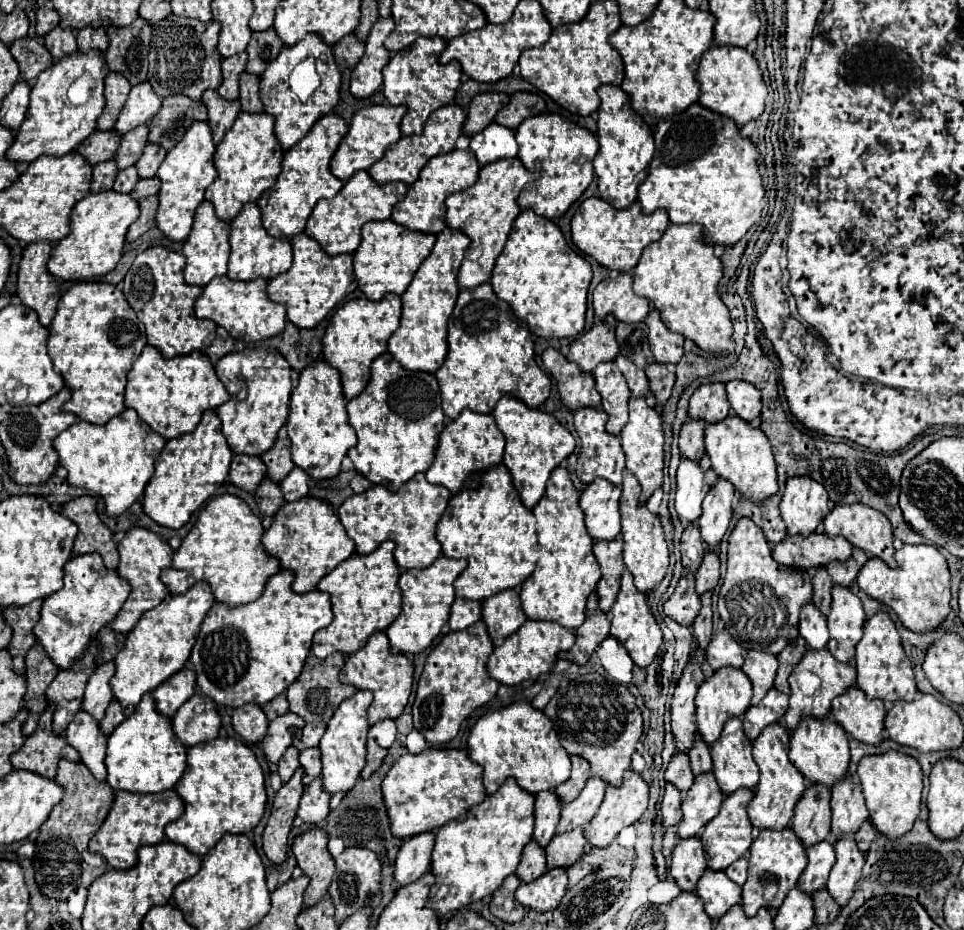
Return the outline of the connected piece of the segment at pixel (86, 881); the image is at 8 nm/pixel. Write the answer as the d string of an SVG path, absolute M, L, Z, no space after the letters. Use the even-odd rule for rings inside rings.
M68 759L58 763L56 781L66 789L66 795L52 809L46 825L42 825L36 837L40 847L34 853L34 865L40 891L54 899L68 899L74 889L90 885L96 877L106 873L104 859L96 853L88 853L88 841L104 823L116 791L108 785L108 781L98 781L84 763L72 763Z

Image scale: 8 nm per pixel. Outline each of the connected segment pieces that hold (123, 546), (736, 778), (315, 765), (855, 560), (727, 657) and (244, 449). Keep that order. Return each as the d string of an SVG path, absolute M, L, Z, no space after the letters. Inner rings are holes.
M132 527L130 531L126 531L126 535L118 541L118 549L120 549L120 565L116 571L120 577L130 581L132 591L130 591L128 599L124 601L122 609L118 611L116 619L110 623L110 627L118 633L128 633L138 623L142 613L160 605L164 601L164 597L170 593L168 587L162 583L160 573L172 565L174 549L168 545L168 541L160 539L154 531L150 531L146 527Z
M730 717L722 729L722 735L712 745L714 775L722 793L736 791L740 787L754 789L758 785L760 769L752 759L752 741L746 739L740 717Z
M312 747L312 749L304 749L302 753L300 753L300 765L304 767L304 781L306 781L306 785L310 783L310 781L314 781L318 775L320 775L320 771L322 771L322 765L320 765L320 749L318 747Z
M854 547L848 561L830 561L826 565L826 569L828 569L834 585L850 585L856 579L858 569L864 565L864 561L868 561L866 553L862 553L862 549L858 549L858 547Z
M720 629L712 635L708 647L706 647L706 661L710 663L710 667L716 671L720 667L740 667L744 661L742 655L742 645L738 645L738 641L734 641L734 637L730 637L730 633L726 629Z
M232 351L216 363L216 373L224 387L232 395L230 401L216 409L222 419L222 435L234 453L262 455L266 453L278 435L278 429L288 419L288 401L292 391L290 365L278 351ZM244 393L244 397L240 397Z

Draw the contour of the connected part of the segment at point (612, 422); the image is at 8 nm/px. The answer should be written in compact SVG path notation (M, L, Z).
M604 361L594 369L592 375L596 379L598 393L602 395L602 409L610 415L606 429L612 435L618 435L628 421L630 389L626 385L626 379L622 373L618 373L614 361Z

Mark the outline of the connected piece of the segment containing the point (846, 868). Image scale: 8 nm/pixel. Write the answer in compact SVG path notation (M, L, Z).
M854 835L836 839L834 849L836 849L836 863L830 871L826 887L842 907L854 893L854 885L864 867L864 853L858 849Z

